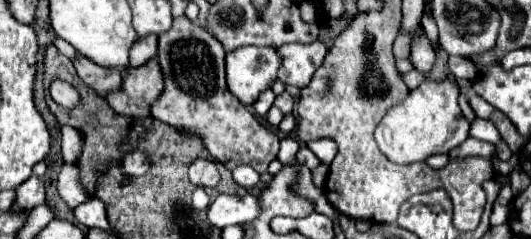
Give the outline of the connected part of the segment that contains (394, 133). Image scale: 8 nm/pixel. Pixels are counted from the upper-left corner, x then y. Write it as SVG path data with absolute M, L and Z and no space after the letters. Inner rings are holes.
M422 82L416 90L410 90L408 98L390 108L378 124L374 138L378 148L396 164L410 164L426 160L432 154L448 154L468 138L470 122L464 118L458 106L458 86L452 82Z

